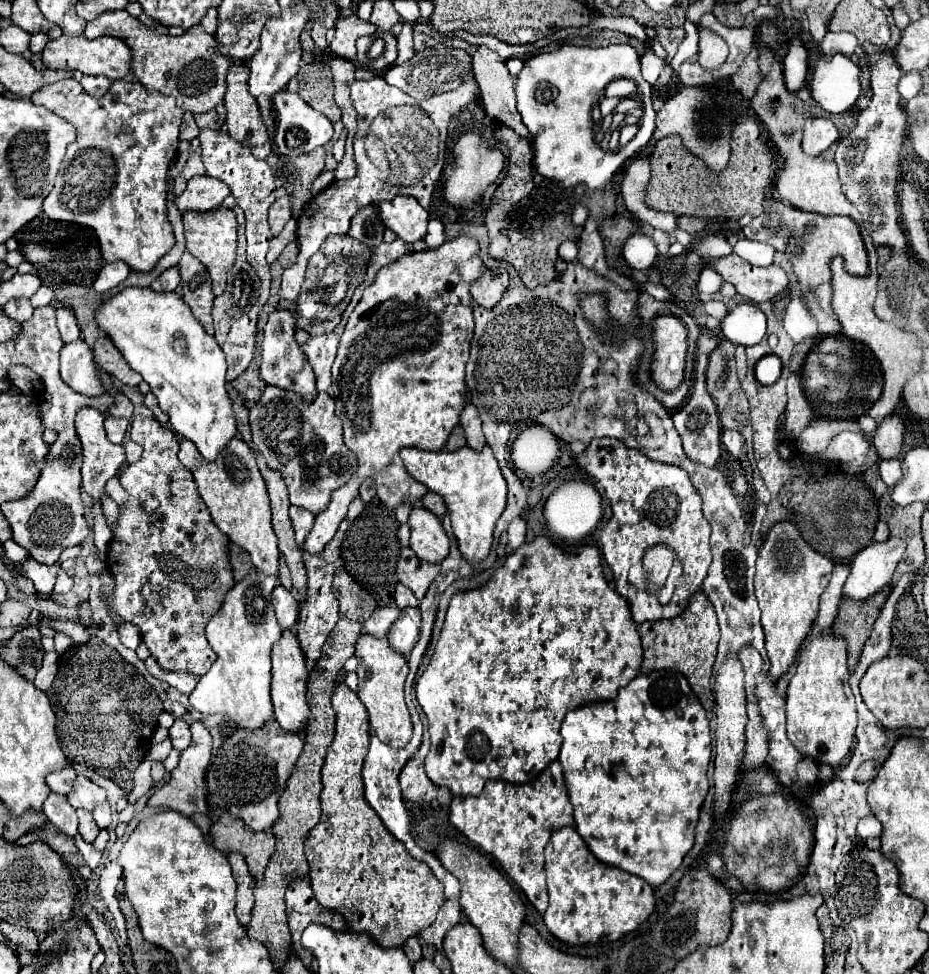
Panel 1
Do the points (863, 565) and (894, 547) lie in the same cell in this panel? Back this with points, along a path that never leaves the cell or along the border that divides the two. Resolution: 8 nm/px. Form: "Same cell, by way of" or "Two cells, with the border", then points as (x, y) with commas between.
Same cell, by way of (880, 557)

